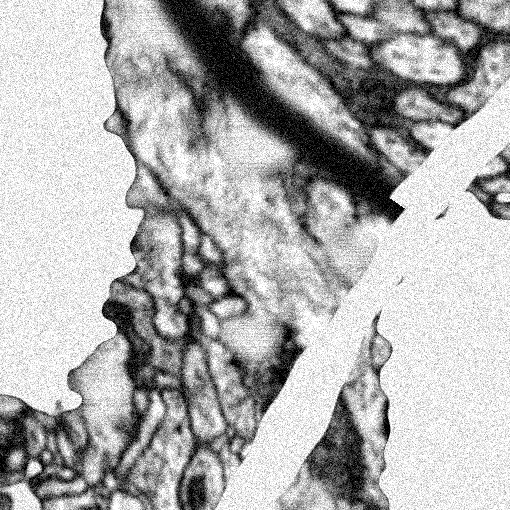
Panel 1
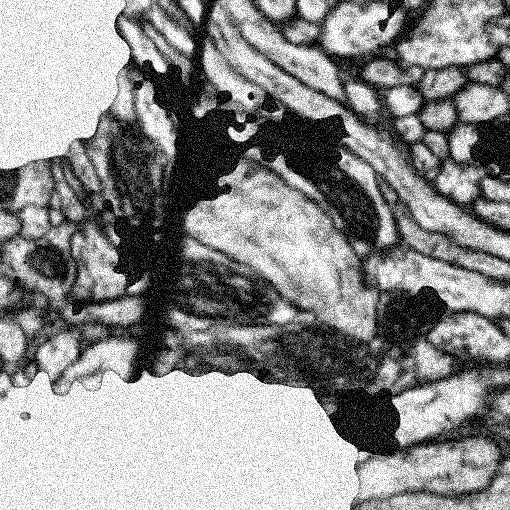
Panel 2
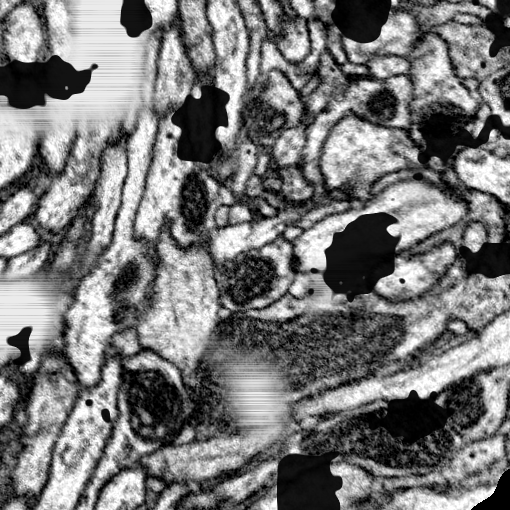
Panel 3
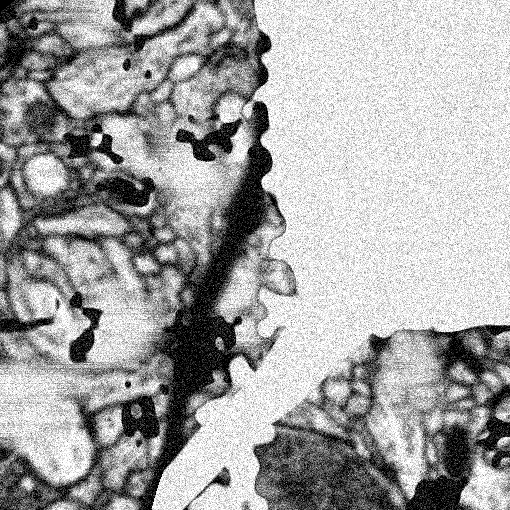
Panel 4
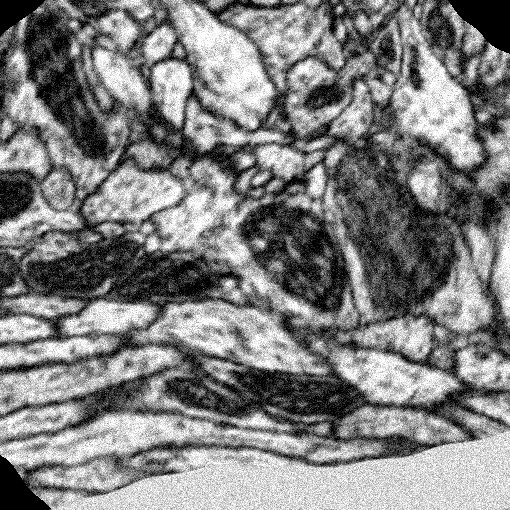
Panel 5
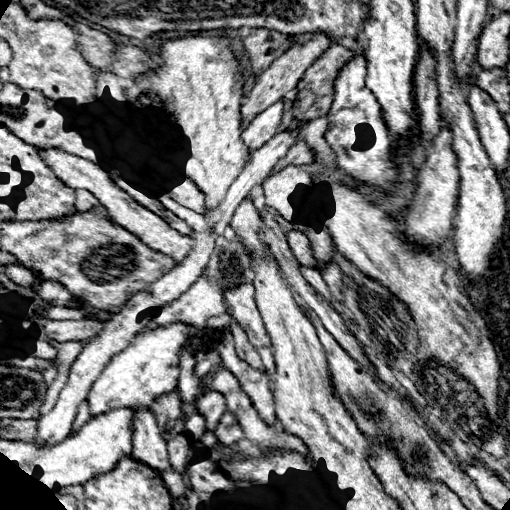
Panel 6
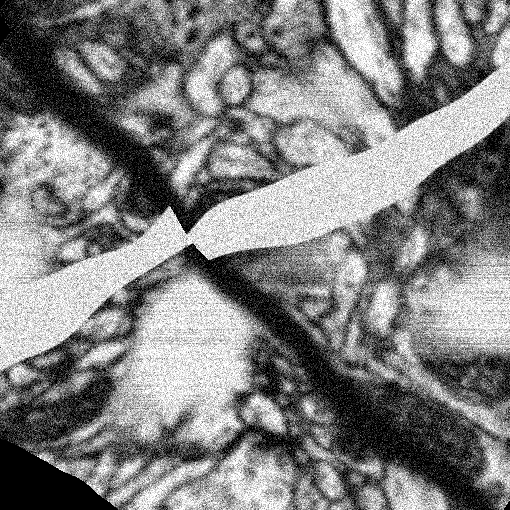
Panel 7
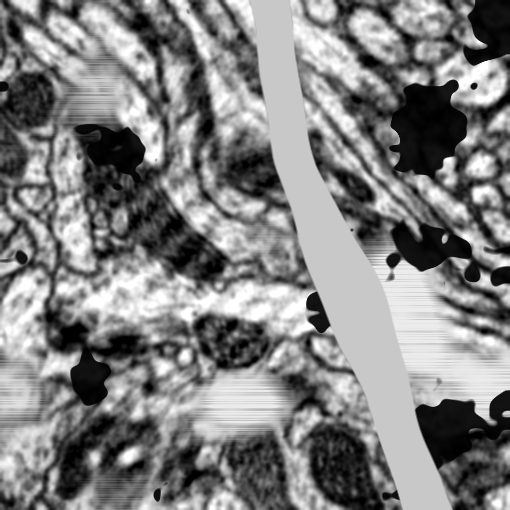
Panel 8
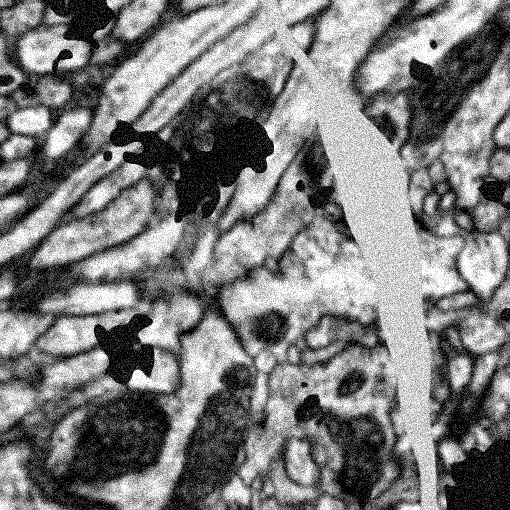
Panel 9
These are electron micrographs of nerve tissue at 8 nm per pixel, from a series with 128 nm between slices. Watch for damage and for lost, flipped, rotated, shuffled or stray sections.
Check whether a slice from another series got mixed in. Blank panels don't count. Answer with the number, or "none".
4

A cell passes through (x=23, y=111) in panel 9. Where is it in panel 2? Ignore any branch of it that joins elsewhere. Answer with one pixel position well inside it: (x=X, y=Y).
(x=402, y=101)

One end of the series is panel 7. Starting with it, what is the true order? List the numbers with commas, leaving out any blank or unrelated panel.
7, 6, 1, 9, 8, 5, 2, 3

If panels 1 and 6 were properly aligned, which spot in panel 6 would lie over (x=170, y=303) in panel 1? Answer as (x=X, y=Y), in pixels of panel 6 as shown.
(x=164, y=235)

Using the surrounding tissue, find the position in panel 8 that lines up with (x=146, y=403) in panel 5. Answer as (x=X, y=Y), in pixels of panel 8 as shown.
(x=256, y=118)

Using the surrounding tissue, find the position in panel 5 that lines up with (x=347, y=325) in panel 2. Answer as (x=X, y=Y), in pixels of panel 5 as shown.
(x=391, y=333)

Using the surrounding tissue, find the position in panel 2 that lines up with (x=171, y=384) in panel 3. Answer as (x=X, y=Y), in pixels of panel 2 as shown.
(x=374, y=322)

